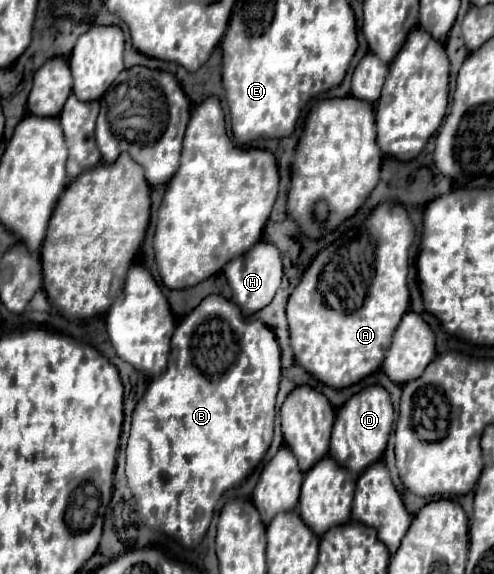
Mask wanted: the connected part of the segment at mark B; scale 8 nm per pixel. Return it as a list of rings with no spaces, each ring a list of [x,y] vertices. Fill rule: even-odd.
[[[210,295],[206,297],[190,315],[186,315],[180,325],[176,327],[176,333],[172,337],[172,353],[168,359],[168,369],[160,377],[154,377],[140,399],[140,403],[134,409],[132,415],[132,429],[128,437],[128,447],[126,447],[126,477],[128,477],[128,487],[134,495],[134,503],[138,509],[140,519],[144,521],[146,527],[160,529],[162,533],[178,539],[186,549],[194,549],[200,545],[202,537],[206,535],[210,521],[214,517],[214,509],[222,495],[228,489],[234,489],[242,485],[250,473],[256,469],[256,465],[264,459],[270,443],[272,443],[272,431],[274,431],[274,407],[276,407],[276,393],[280,383],[280,347],[276,345],[276,337],[272,337],[272,331],[256,319],[246,319],[242,317],[238,305],[230,303],[228,299],[220,295]]]

